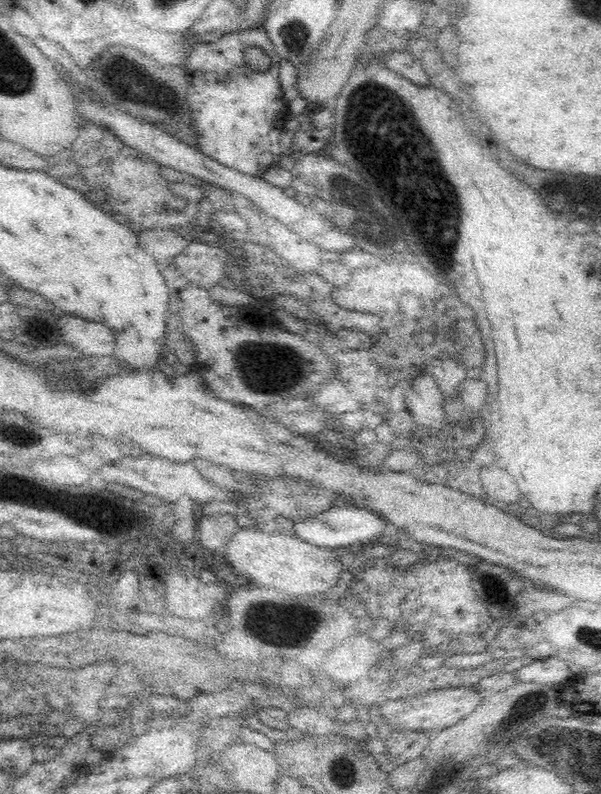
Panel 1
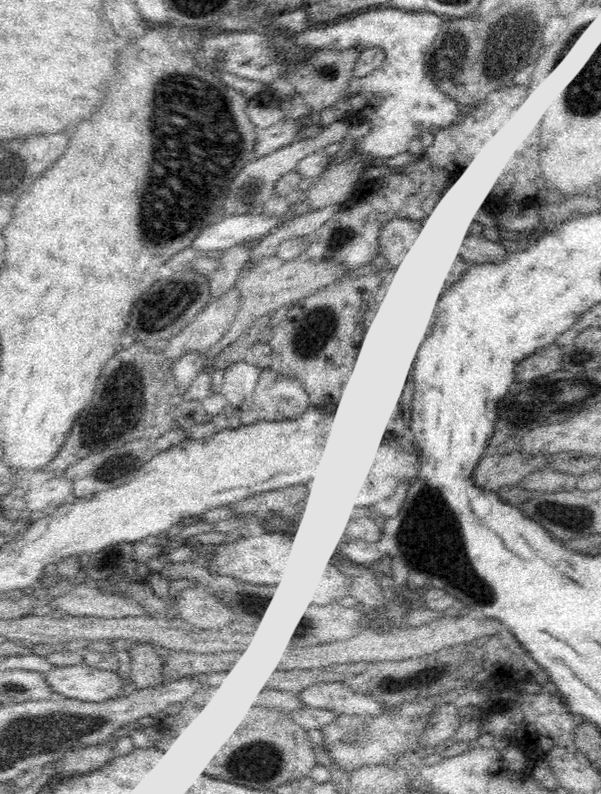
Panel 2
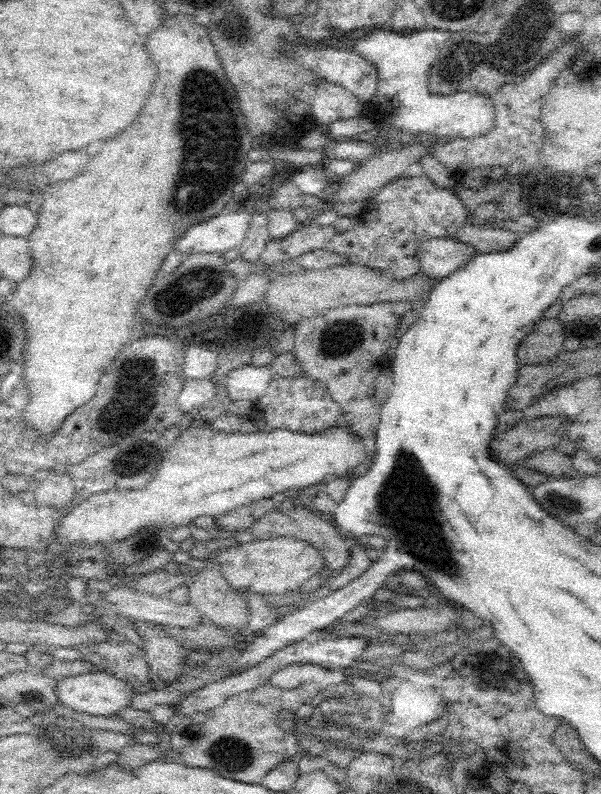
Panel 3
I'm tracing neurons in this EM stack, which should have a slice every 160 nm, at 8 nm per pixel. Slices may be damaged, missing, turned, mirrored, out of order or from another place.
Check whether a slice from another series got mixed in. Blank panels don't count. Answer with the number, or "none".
none

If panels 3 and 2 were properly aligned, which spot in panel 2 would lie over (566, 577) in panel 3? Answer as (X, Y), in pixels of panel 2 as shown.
(568, 579)

